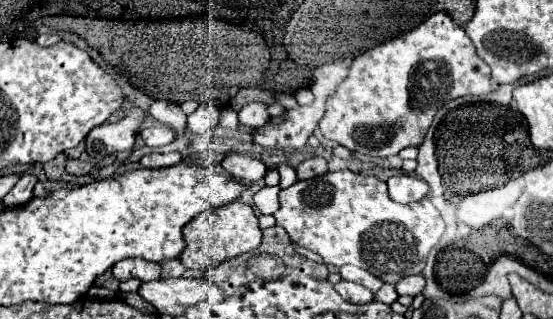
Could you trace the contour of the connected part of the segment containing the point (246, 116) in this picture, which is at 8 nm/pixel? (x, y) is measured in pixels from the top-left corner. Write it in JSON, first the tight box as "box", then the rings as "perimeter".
{"box":[240,101,270,127],"perimeter":[[[254,101],[254,103],[248,103],[240,113],[240,123],[242,125],[248,125],[248,127],[262,127],[268,119],[270,119],[270,113],[268,113],[268,103],[264,101]]]}

